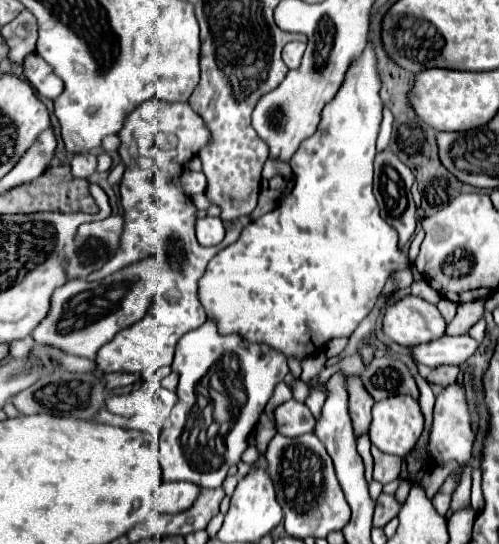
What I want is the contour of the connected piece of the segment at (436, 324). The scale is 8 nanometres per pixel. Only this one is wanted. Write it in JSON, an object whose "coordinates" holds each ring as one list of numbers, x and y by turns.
{"coordinates":[[413,294,385,308,383,332,401,346,413,348,413,344,429,344,429,340,445,336,445,328,447,322,439,308]]}

